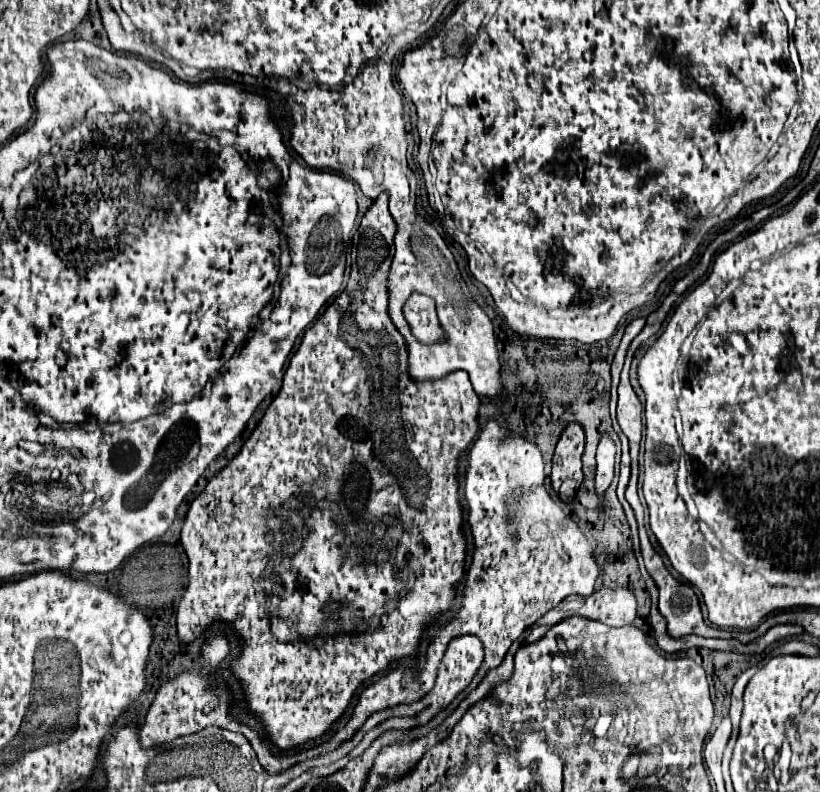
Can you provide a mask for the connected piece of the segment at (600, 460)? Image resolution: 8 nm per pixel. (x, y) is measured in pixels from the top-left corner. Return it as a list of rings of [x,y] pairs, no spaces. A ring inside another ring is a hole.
[[[604,433],[598,445],[598,453],[596,453],[596,479],[594,479],[594,491],[600,497],[606,493],[614,477],[614,455],[616,455],[614,443]]]

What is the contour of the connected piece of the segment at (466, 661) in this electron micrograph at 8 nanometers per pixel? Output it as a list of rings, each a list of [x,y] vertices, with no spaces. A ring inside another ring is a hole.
[[[464,635],[452,639],[442,659],[434,689],[428,693],[428,697],[420,699],[418,705],[426,709],[434,707],[439,712],[446,709],[454,701],[454,697],[470,685],[482,661],[484,661],[484,647],[478,637]],[[438,707],[444,708],[438,709]]]

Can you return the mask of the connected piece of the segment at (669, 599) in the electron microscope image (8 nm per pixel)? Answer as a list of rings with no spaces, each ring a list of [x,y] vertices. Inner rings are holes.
[[[640,533],[640,549],[642,549],[642,555],[644,555],[644,559],[646,559],[646,569],[648,569],[650,577],[654,579],[656,587],[660,589],[658,611],[660,611],[660,613],[664,615],[664,619],[668,621],[668,631],[670,631],[670,637],[674,637],[674,639],[680,639],[680,637],[684,637],[684,635],[722,637],[720,629],[708,627],[708,625],[704,623],[702,613],[700,613],[700,605],[698,605],[698,597],[694,595],[692,587],[690,587],[690,585],[686,585],[686,583],[676,581],[676,579],[668,573],[668,569],[664,567],[662,557],[658,557],[658,553],[656,553],[656,551],[650,551],[650,549],[652,549],[652,545],[650,545],[650,541],[648,541],[648,535],[646,535],[646,533]],[[648,553],[652,553],[652,555],[650,555],[650,559],[652,559],[652,561],[648,559]]]

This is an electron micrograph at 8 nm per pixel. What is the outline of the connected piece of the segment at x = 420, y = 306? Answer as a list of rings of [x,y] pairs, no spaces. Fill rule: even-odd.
[[[412,293],[412,297],[404,303],[402,311],[412,329],[412,335],[420,343],[432,345],[432,343],[438,343],[440,339],[444,339],[444,331],[436,317],[436,305],[434,305],[432,297]]]

